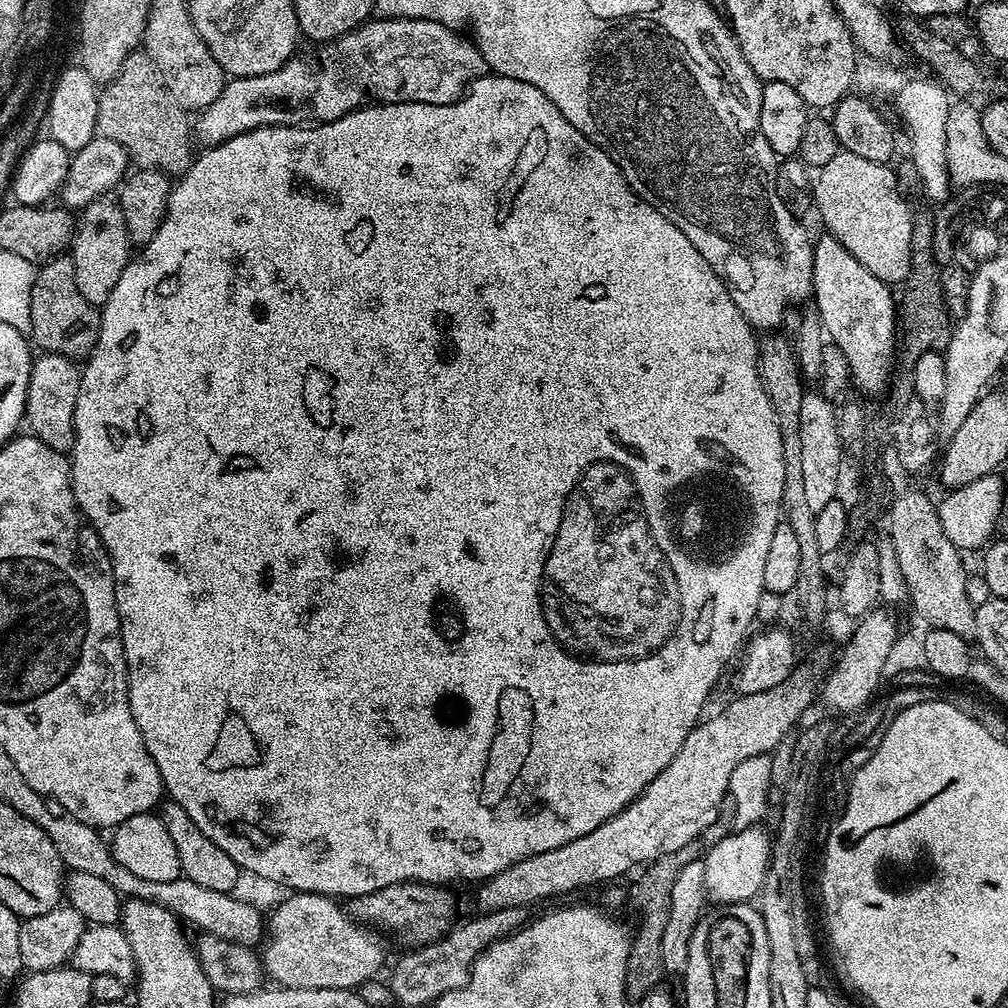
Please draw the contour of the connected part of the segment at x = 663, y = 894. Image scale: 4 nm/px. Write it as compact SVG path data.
M693 842L682 846L674 854L666 854L660 860L654 860L647 865L644 877L630 888L630 900L640 911L640 925L637 926L636 932L632 936L632 949L628 955L628 965L626 966L626 994L629 1001L640 1001L643 996L652 991L661 982L660 976L665 975L662 964L661 941L663 928L666 926L668 918L668 906L671 898L671 887L674 886L678 872L687 864L699 861L702 856L702 848L699 843Z

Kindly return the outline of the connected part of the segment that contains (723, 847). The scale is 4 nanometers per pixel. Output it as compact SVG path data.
M752 825L750 827L737 829L728 834L724 839L717 840L711 845L704 854L702 863L704 872L704 886L707 899L714 904L734 904L747 903L755 899L761 893L761 886L767 881L771 863L771 835L766 834L761 825Z

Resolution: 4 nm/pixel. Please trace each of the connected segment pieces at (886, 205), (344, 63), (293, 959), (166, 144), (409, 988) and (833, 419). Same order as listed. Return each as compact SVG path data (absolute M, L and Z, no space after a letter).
M841 151L830 162L822 166L814 176L814 208L820 211L824 219L827 235L834 237L874 278L884 281L889 286L899 285L908 276L912 265L912 229L913 209L908 209L904 196L900 193L901 185L896 179L895 171L888 164L869 162L866 158L858 158L858 154Z
M372 18L367 22L355 28L352 32L347 32L346 35L340 36L335 42L324 42L319 45L320 48L313 56L300 56L301 54L293 55L291 60L287 60L281 68L274 70L270 74L258 74L257 76L237 76L229 79L225 83L222 94L218 94L218 98L214 98L214 102L210 102L210 106L203 109L199 113L200 121L195 121L194 136L195 139L201 140L201 145L211 146L221 144L230 138L234 138L243 132L252 132L256 128L294 128L297 126L311 126L313 124L329 124L338 118L342 118L347 112L355 112L357 108L365 103L367 96L373 96L371 99L376 102L385 104L453 104L455 100L459 100L465 92L468 91L468 86L473 84L478 77L485 75L489 71L489 64L484 61L484 55L480 53L479 47L471 39L468 40L464 36L459 36L459 31L453 30L449 25L439 24L433 20L390 20L387 18Z
M292 892L291 894L285 895L288 896L276 909L272 912L272 921L269 919L266 924L266 939L263 941L262 949L262 963L264 966L265 973L269 977L272 976L277 985L281 988L301 988L301 989L325 989L325 988L347 988L347 989L359 989L362 982L373 979L377 975L376 972L384 964L384 944L380 941L381 933L377 931L375 927L361 924L352 919L348 915L347 911L343 907L340 908L335 899L331 896L319 896L313 892Z
M137 50L128 55L126 62L122 62L116 77L103 85L99 97L98 118L96 119L96 131L99 135L110 138L110 142L118 142L127 150L131 161L137 167L159 167L172 178L179 178L188 172L194 159L194 151L192 152L190 146L192 140L190 120L188 124L189 113L176 105L169 85L162 79L154 62L143 50Z
M507 907L486 913L477 913L476 917L453 925L433 943L419 945L404 955L396 964L392 976L388 978L392 993L397 1001L406 1006L432 1004L444 993L460 989L469 981L472 963L493 942L512 935L524 927L532 918L529 907Z
M820 390L805 391L802 398L802 478L804 492L810 510L817 512L836 499L838 490L838 472L846 456L846 449L841 443L837 424L837 405L828 401Z

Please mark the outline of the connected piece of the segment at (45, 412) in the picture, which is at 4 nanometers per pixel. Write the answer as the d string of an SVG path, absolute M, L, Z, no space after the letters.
M53 352L37 355L33 359L24 419L27 431L46 442L50 450L68 454L74 446L74 406L78 402L80 373L77 361Z

